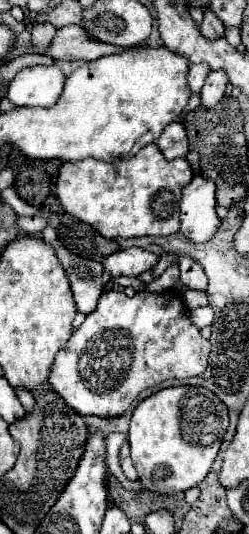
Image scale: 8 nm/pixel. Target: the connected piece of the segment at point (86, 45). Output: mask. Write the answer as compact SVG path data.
M67 25L57 29L55 39L51 41L45 55L51 55L53 59L77 59L77 61L93 61L105 55L121 53L121 47L99 43L97 39L91 39L87 31L81 25Z

